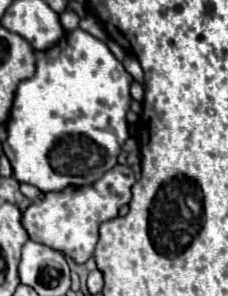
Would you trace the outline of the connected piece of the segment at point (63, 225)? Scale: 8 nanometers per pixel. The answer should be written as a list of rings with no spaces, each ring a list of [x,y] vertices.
[[[113,166],[113,170],[105,172],[97,182],[89,186],[67,186],[61,192],[43,194],[43,198],[33,200],[23,212],[23,226],[29,234],[29,240],[41,242],[65,256],[69,256],[75,264],[85,264],[93,258],[95,244],[99,240],[99,226],[107,220],[117,218],[119,208],[129,204],[131,186],[135,184],[135,176],[129,166]]]

